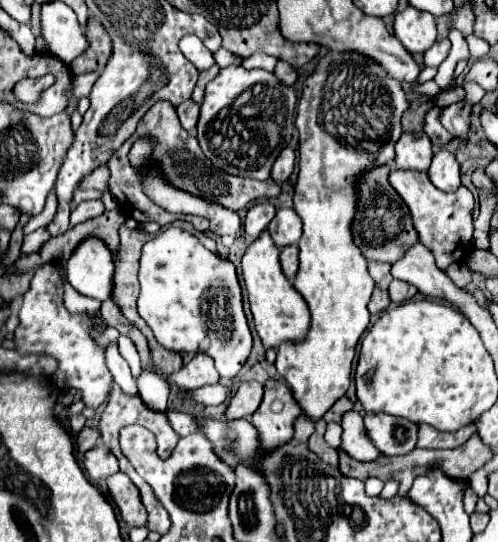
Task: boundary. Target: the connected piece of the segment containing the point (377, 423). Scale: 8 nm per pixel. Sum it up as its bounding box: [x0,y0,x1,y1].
[364,414,418,456]

